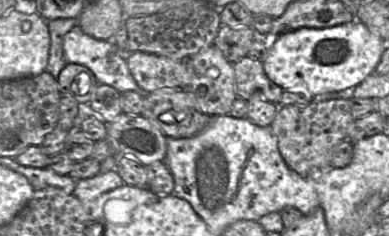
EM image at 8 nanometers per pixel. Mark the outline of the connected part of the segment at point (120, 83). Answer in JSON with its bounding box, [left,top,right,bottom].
[63,25,146,97]

